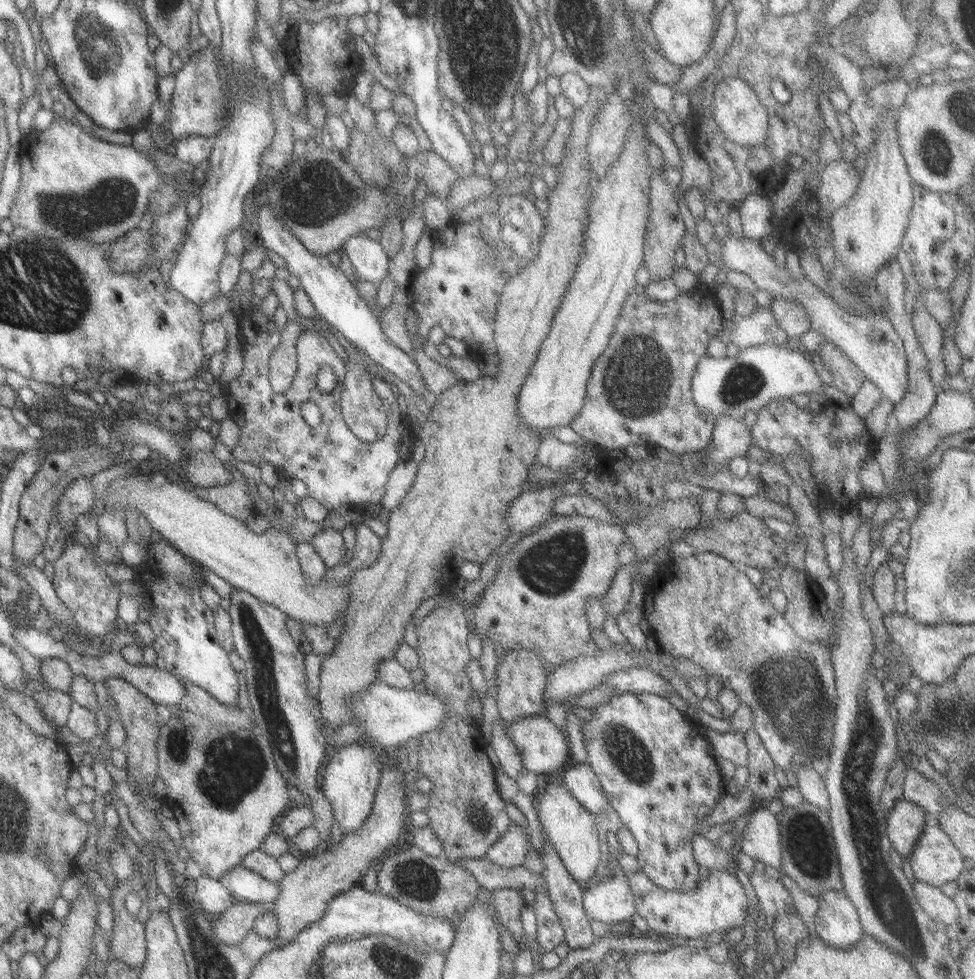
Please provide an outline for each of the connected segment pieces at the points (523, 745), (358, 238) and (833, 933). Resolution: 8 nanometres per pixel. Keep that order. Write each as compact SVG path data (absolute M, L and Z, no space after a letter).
M546 716L515 720L512 724L507 724L507 735L522 757L523 768L541 777L562 768L568 757L571 757L570 743L567 743L567 738Z
M365 233L348 237L343 248L361 280L378 285L389 276L390 256L380 243L370 239Z
M831 891L816 896L819 904L816 913L816 933L832 949L850 949L860 942L863 930L856 907L846 892Z

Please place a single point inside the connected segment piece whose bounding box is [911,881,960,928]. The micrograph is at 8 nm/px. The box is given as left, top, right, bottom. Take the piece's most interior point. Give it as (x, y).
(938, 906)

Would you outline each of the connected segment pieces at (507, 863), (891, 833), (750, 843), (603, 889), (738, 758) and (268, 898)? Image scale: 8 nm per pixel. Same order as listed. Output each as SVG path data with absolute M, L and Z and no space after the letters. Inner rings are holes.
M512 825L510 830L486 852L483 861L490 861L504 869L520 866L526 858L530 842L527 829Z
M898 799L887 816L887 836L901 858L908 858L930 819L926 812L906 799Z
M755 809L750 813L738 844L741 852L754 861L760 860L765 866L772 866L778 875L783 873L778 819L768 809Z
M618 870L605 882L594 882L583 895L583 907L589 920L602 924L630 922L635 915L636 899L626 881L627 873Z
M708 728L706 740L709 742L709 748L715 758L726 758L735 766L747 766L749 750L743 734L716 733Z
M241 864L230 869L220 884L236 901L252 903L274 903L280 894L278 883L272 883L245 868Z

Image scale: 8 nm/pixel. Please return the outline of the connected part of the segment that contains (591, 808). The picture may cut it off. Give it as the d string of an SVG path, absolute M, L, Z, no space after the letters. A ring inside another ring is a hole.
M588 763L574 764L566 769L563 784L578 803L594 816L606 808L607 798L600 786L597 774Z

